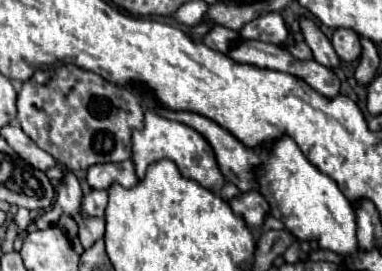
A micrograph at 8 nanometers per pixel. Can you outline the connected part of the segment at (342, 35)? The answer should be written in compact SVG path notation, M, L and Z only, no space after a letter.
M336 29L332 35L332 47L338 53L338 57L342 61L356 61L362 53L362 45L360 45L360 35L352 29Z

